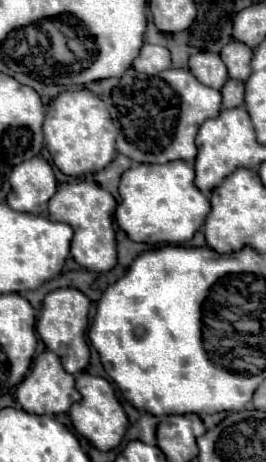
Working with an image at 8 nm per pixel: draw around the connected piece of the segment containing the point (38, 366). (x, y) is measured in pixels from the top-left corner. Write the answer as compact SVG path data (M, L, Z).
M44 351L34 359L30 373L24 377L24 381L18 385L18 391L16 391L16 401L28 413L46 413L46 415L66 413L70 405L78 399L80 399L80 393L74 387L74 377L62 369L58 355L52 351Z

